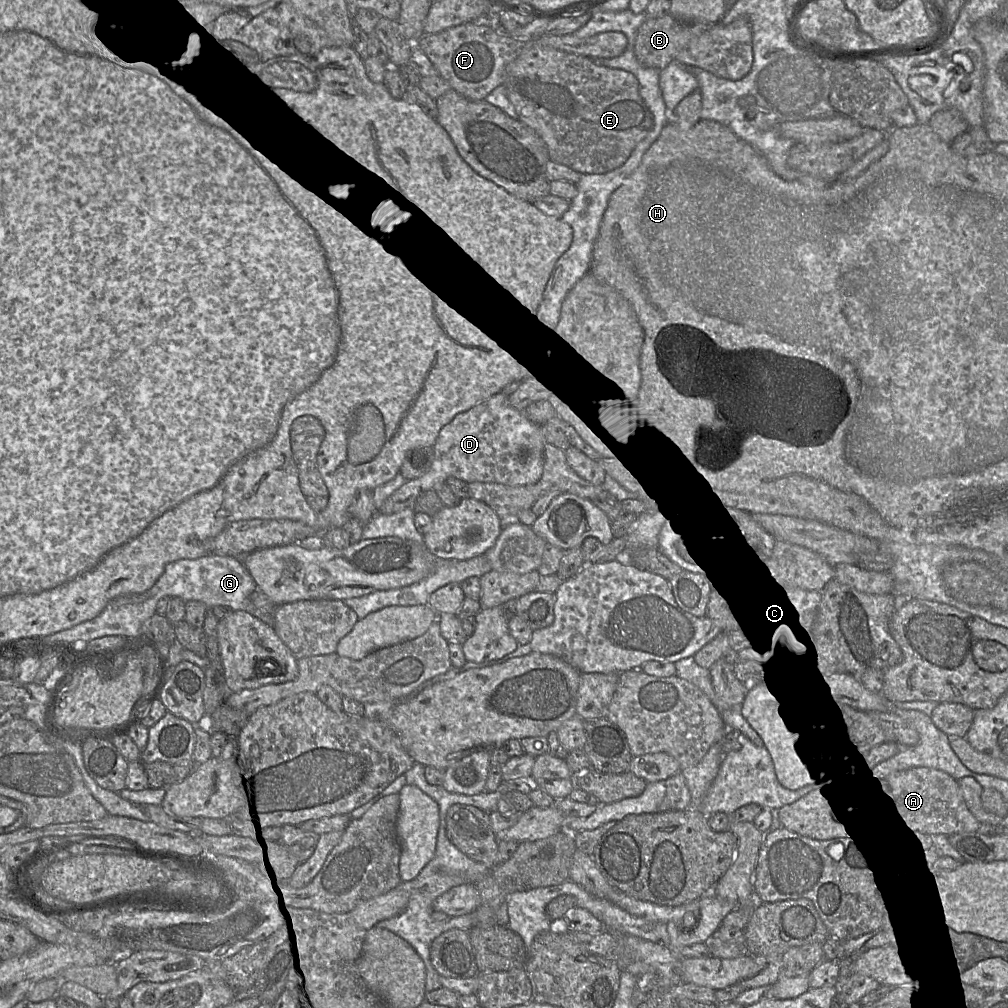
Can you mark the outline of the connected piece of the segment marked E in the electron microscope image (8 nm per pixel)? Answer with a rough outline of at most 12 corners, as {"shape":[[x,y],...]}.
{"shape":[[525,42],[508,99],[550,160],[622,166],[653,125],[632,73]]}

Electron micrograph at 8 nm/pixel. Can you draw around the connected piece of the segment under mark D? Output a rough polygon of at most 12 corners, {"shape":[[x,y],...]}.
{"shape":[[500,392],[440,431],[429,470],[383,502],[390,515],[449,477],[538,482],[542,425]]}

